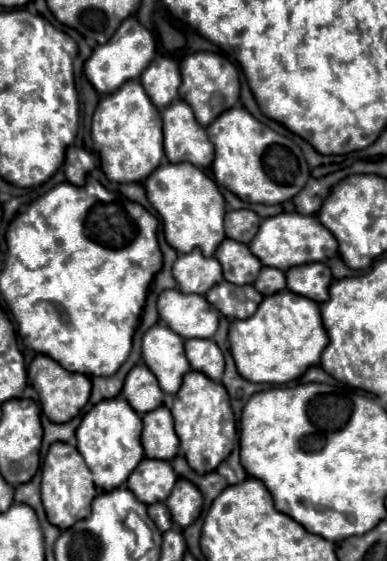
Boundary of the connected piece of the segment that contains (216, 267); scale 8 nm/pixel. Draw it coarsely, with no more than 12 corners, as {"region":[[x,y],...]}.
{"region":[[179,254],[173,278],[181,292],[205,294],[223,280],[217,258]]}

